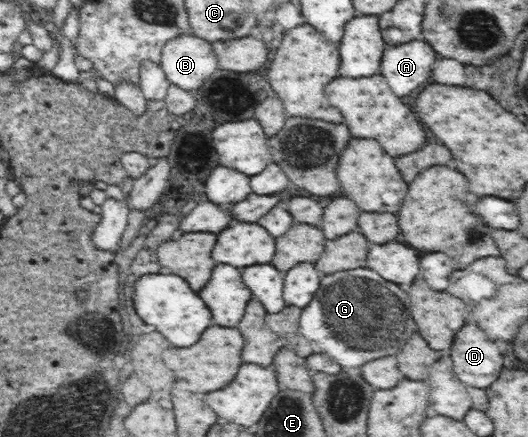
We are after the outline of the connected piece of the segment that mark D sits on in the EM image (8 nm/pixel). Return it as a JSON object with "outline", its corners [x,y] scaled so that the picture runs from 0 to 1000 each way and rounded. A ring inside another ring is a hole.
{"outline":[[[900,741],[866,755],[848,810],[869,870],[900,890],[924,890],[958,838],[956,815],[945,803],[941,783]]]}

